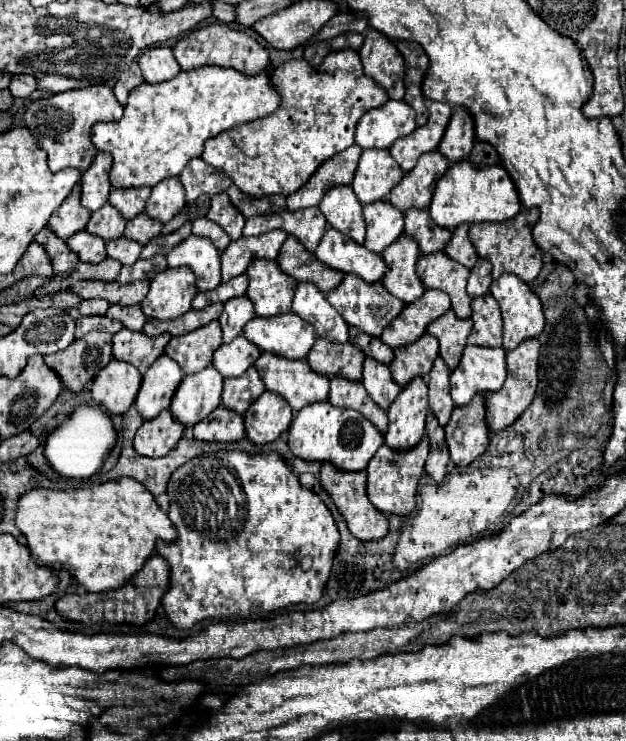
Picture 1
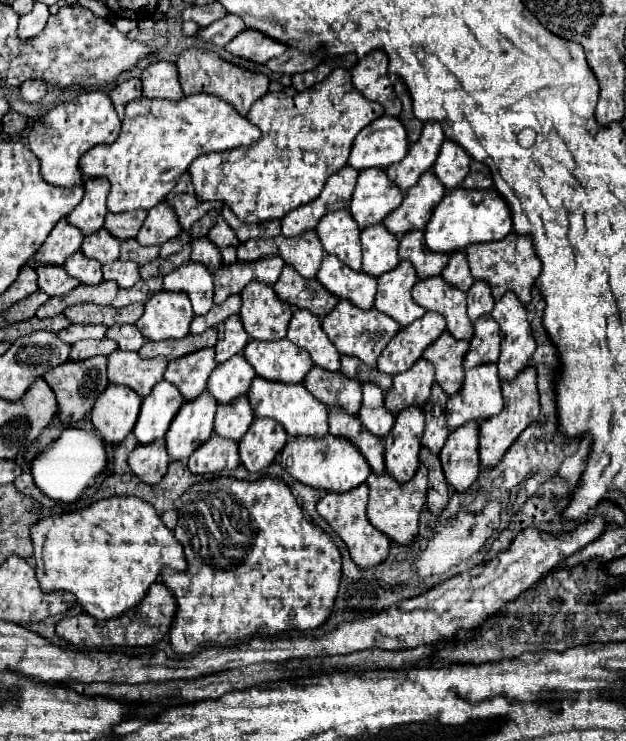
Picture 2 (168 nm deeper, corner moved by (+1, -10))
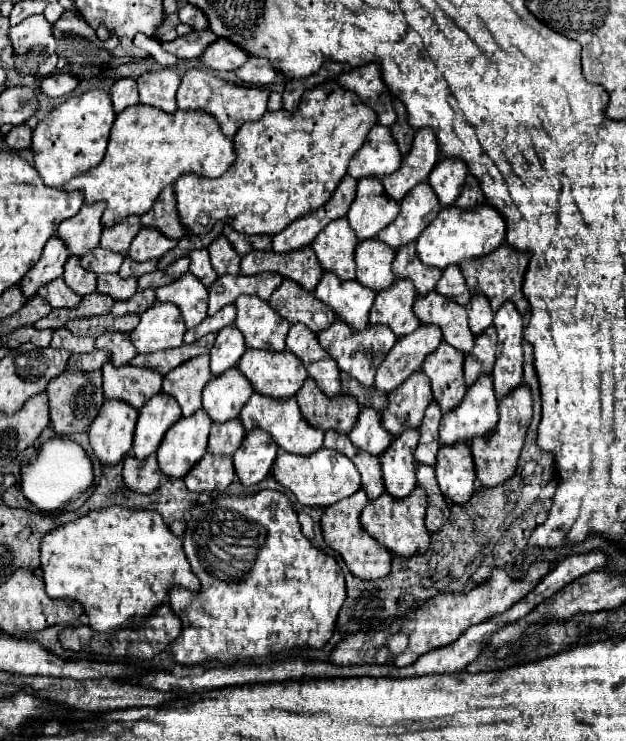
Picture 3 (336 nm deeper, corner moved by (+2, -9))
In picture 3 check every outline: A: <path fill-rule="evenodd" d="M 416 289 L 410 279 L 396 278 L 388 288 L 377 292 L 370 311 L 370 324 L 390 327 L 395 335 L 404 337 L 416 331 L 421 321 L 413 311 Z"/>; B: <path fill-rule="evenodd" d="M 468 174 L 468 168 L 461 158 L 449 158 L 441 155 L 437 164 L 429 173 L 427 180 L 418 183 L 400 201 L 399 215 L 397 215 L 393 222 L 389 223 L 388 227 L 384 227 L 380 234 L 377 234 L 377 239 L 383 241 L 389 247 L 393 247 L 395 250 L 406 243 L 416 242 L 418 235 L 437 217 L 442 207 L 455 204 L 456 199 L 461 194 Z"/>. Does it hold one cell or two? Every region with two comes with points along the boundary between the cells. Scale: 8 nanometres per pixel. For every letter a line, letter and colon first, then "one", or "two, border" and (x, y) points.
A: one
B: two, border (427, 180), (433, 193), (442, 206)

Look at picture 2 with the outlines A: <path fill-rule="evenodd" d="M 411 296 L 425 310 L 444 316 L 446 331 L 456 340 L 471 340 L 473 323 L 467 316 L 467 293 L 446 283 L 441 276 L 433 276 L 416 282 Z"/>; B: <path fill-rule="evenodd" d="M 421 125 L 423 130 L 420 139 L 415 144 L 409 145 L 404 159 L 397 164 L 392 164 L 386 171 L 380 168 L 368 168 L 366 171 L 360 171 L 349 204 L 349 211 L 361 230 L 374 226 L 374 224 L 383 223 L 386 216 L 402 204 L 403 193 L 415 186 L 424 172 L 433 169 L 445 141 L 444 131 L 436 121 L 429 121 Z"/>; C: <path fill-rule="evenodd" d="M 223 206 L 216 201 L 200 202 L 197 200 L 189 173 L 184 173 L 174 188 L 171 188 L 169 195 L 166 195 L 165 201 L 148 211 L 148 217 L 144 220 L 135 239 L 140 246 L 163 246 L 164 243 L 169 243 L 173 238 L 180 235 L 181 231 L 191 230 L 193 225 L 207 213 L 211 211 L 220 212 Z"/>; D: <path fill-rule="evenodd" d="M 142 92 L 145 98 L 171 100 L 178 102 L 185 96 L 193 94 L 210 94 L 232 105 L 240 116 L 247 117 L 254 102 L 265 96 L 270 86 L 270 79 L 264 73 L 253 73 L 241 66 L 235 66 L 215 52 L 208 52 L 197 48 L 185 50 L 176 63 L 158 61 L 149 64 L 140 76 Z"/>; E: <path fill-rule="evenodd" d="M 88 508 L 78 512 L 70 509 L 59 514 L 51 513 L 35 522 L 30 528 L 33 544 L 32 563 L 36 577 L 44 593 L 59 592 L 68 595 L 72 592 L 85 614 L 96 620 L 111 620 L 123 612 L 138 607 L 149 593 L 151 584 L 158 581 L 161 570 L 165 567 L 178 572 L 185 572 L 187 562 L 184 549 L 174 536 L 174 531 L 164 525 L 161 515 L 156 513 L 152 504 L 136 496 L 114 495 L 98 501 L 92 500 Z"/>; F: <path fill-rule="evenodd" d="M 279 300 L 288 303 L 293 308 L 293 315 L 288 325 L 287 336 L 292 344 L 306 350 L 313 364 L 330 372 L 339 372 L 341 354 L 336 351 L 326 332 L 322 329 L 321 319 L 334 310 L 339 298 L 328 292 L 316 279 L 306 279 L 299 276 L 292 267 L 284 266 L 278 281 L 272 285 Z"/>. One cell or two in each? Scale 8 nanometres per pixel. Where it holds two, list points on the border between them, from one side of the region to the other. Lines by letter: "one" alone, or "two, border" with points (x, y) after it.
A: one
B: two, border (386, 171), (387, 177), (403, 192)
C: two, border (165, 200), (167, 205), (173, 210), (182, 230)
D: two, border (176, 63), (178, 81), (184, 96)
E: one
F: two, border (293, 308), (310, 311), (320, 319)

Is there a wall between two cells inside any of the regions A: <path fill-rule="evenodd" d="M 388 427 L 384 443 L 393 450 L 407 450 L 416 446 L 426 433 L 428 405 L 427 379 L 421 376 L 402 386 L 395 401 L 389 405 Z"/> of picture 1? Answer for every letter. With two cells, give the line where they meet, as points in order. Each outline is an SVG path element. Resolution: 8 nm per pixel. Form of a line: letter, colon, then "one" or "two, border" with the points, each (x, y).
A: one

